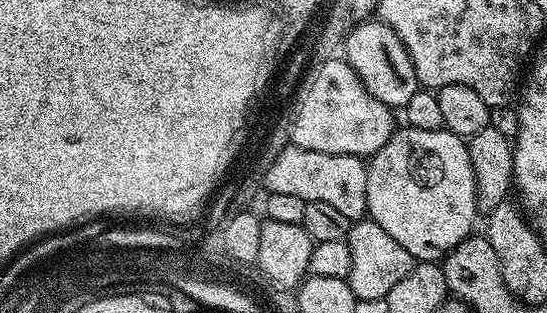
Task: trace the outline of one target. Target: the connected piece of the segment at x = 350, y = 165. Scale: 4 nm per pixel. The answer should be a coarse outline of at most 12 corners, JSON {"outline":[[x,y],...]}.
{"outline":[[290,143],[266,189],[367,216],[367,162]]}

